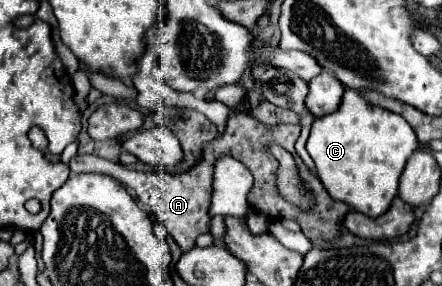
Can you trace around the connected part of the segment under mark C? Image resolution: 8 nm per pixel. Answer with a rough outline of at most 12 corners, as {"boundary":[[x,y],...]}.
{"boundary":[[346,88],[306,150],[334,200],[376,218],[420,142]]}

